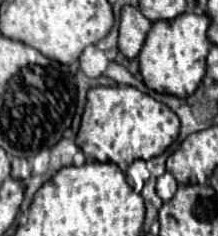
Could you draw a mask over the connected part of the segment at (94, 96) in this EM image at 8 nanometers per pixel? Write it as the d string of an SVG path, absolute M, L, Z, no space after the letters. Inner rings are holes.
M129 85L93 87L87 91L87 105L77 133L77 147L85 157L111 161L122 171L135 159L151 159L161 155L179 135L179 117L163 103Z

